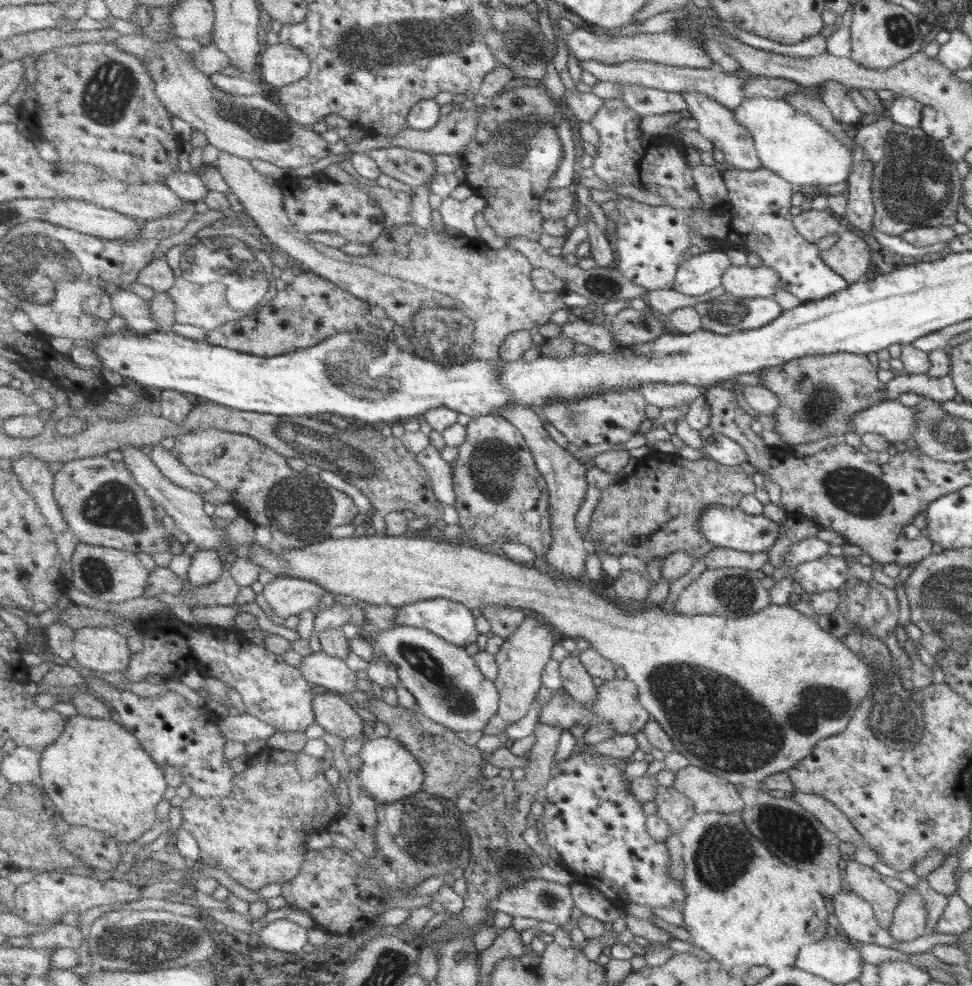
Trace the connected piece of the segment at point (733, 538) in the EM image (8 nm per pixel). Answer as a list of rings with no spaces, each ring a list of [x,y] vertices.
[[[724,505],[706,508],[700,518],[700,529],[706,540],[722,548],[733,548],[744,552],[764,552],[776,542],[780,532],[780,524],[764,517],[744,512],[740,506],[730,508]]]

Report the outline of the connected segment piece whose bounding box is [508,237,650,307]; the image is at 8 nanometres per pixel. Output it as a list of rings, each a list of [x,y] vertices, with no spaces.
[[[512,238],[508,241],[509,246],[528,256],[535,268],[545,268],[555,272],[567,282],[567,290],[575,291],[584,295],[596,306],[608,304],[608,302],[616,302],[616,300],[626,300],[632,298],[645,298],[650,292],[649,288],[644,285],[640,286],[637,282],[630,280],[618,267],[602,268],[600,266],[593,267],[588,270],[580,268],[578,265],[570,264],[566,258],[552,256],[540,242],[530,240],[530,238]]]

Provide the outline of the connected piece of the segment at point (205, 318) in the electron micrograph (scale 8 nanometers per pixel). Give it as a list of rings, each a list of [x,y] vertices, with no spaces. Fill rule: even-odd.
[[[183,243],[178,246],[174,246],[167,258],[170,266],[174,269],[174,276],[176,276],[175,287],[169,292],[177,300],[177,322],[182,324],[192,324],[194,326],[202,327],[206,331],[220,328],[223,324],[230,321],[242,320],[251,313],[247,311],[235,310],[228,303],[226,298],[226,286],[222,282],[214,282],[210,286],[200,286],[200,284],[190,282],[190,280],[184,277],[180,268],[182,264],[182,256],[184,252],[190,248],[191,243]]]

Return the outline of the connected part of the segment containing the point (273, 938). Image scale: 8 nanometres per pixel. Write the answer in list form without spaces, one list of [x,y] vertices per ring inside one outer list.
[[[291,918],[278,919],[268,925],[257,935],[263,948],[271,947],[286,952],[303,954],[310,944],[308,928],[293,922]]]

